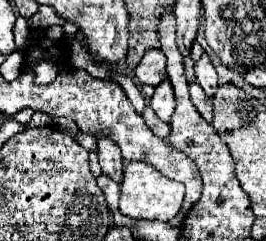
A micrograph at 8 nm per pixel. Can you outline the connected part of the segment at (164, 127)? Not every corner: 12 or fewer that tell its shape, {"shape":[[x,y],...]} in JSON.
{"shape":[[151,106],[143,110],[145,124],[155,136],[167,138],[171,124],[159,120]]}

